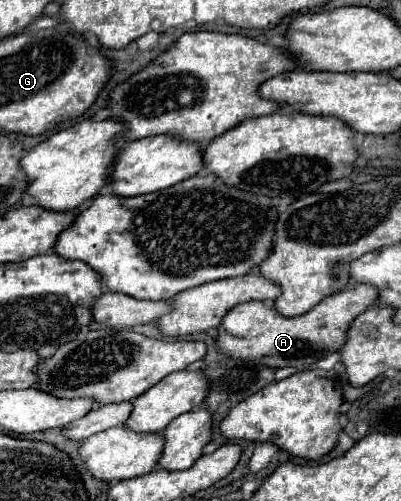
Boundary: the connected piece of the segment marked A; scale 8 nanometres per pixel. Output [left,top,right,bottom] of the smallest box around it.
[217,284,379,368]

